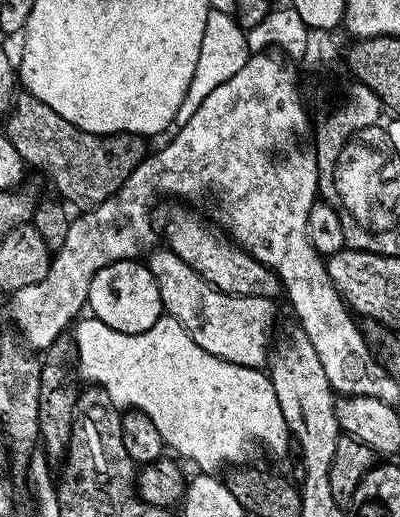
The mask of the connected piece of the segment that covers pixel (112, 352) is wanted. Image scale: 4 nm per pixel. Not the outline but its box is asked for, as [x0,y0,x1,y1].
[74,314,290,474]

